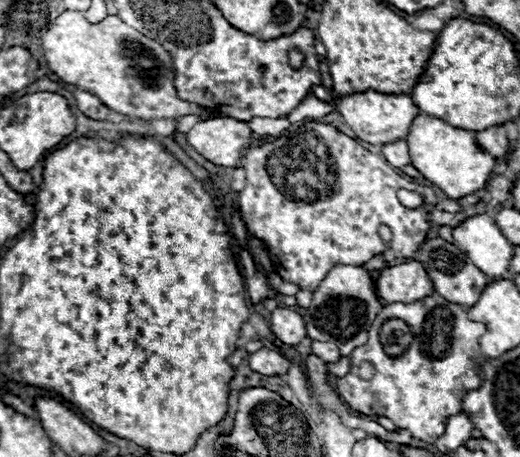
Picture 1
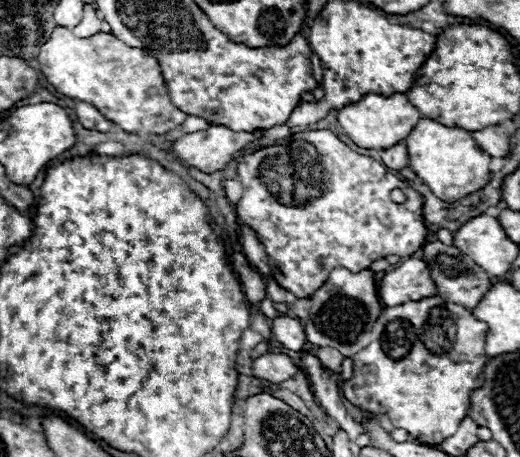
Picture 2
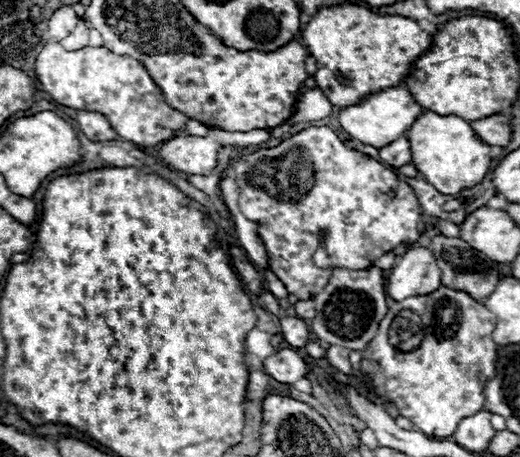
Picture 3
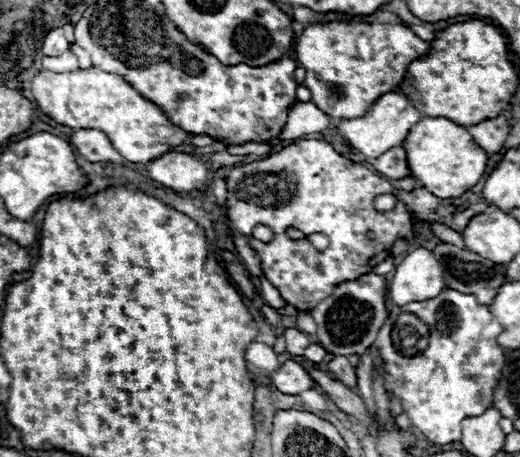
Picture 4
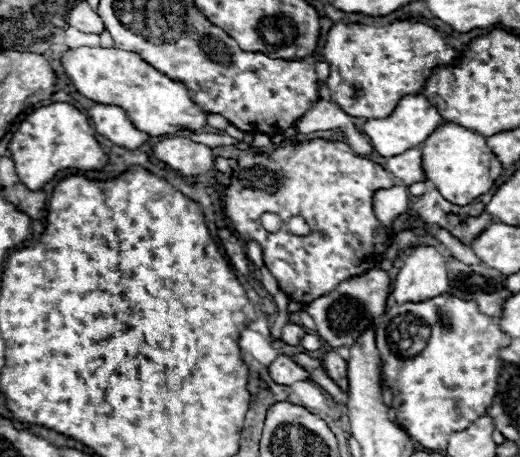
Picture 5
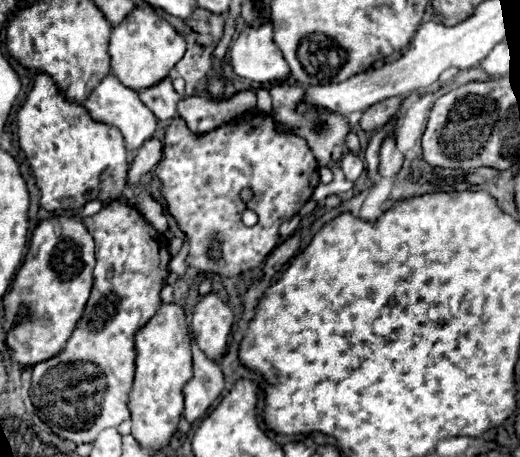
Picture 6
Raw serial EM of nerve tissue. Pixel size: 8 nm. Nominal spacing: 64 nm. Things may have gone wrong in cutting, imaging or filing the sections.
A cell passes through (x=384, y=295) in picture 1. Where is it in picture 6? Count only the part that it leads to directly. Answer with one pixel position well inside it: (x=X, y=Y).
(x=255, y=55)

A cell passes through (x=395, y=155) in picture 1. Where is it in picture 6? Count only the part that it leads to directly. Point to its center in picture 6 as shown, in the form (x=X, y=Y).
(x=161, y=98)

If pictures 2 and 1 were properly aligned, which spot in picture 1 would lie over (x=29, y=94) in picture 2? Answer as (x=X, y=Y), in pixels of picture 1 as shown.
(x=37, y=81)

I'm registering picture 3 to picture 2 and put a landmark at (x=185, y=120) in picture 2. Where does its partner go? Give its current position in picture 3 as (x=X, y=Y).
(x=180, y=124)

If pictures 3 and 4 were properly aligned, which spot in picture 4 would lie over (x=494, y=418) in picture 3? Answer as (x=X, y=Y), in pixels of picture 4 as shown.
(x=497, y=419)

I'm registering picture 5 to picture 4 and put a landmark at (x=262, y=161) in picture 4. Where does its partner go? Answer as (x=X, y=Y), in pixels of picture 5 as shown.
(x=273, y=150)

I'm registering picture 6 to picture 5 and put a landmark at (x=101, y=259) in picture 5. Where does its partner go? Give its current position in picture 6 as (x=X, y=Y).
(x=332, y=374)

